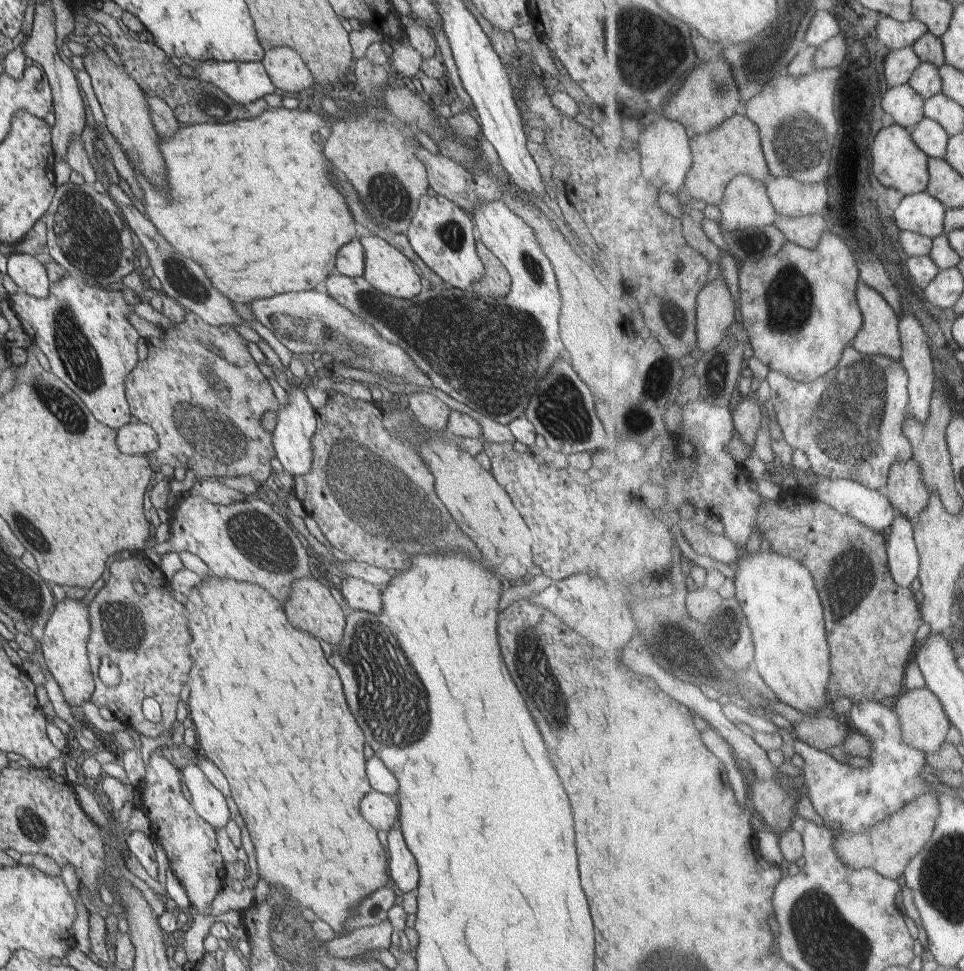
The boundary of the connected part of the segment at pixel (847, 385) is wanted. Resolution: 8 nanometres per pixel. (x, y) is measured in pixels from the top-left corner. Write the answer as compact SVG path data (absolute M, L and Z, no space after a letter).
M853 343L839 367L822 380L804 383L776 370L771 370L768 380L774 390L771 401L785 440L794 450L800 449L807 454L812 463L811 471L818 476L856 480L868 488L887 491L891 484L892 468L898 463L908 464L915 459L915 445L905 432L908 416L912 412L911 376L901 360L861 352Z

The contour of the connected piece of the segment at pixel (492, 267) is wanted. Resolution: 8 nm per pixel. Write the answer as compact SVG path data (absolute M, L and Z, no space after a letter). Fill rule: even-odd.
M476 235L476 250L477 254L484 264L484 280L478 280L474 282L471 293L478 298L486 296L494 297L495 299L504 298L510 293L511 277L508 270L504 268L504 264L490 252L490 250L484 246L484 244Z

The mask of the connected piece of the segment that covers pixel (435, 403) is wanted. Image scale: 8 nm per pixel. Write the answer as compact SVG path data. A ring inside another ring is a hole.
M423 390L409 395L408 412L422 427L432 431L447 430L451 410L433 391Z

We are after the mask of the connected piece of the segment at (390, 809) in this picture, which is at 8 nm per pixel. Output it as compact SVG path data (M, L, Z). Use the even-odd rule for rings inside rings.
M380 792L366 794L360 804L360 812L374 828L387 833L396 826L400 814L395 797Z

